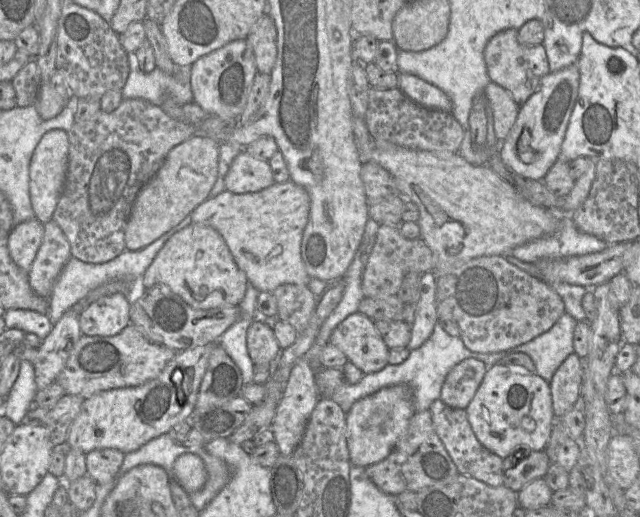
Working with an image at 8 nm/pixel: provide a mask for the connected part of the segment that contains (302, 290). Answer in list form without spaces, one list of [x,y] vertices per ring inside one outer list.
[[[282,284],[271,293],[277,302],[276,319],[302,332],[312,316],[315,295],[307,286],[298,284]]]

